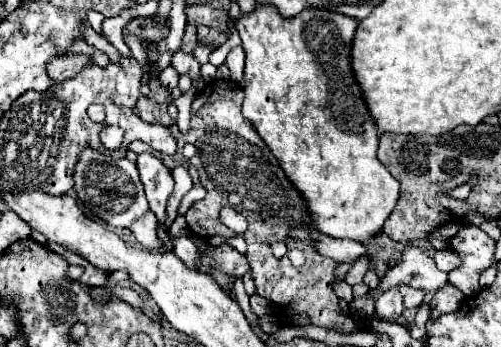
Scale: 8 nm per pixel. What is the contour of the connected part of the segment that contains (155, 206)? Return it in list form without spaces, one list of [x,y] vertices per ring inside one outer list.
[[[139,155],[137,157],[137,169],[139,169],[141,183],[145,187],[149,207],[157,215],[159,225],[169,235],[169,229],[165,225],[165,221],[167,221],[165,203],[167,203],[167,197],[171,195],[173,185],[175,185],[175,181],[171,177],[171,171],[161,163],[161,159],[157,159],[153,155]]]

